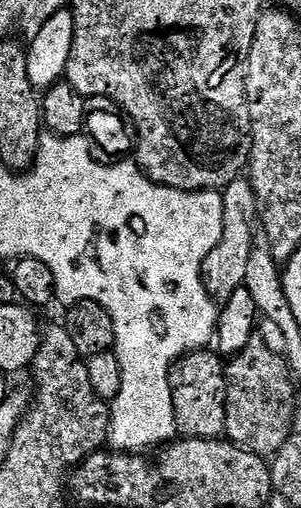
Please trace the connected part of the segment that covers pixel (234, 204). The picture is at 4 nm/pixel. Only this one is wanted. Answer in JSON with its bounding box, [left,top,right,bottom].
[202,177,258,305]

